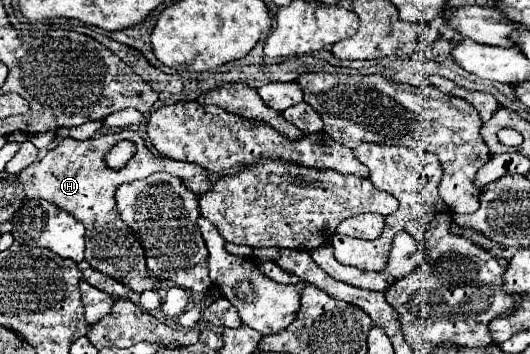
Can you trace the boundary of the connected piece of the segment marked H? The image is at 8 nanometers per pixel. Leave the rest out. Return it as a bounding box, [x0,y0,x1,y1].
[19,128,211,292]

